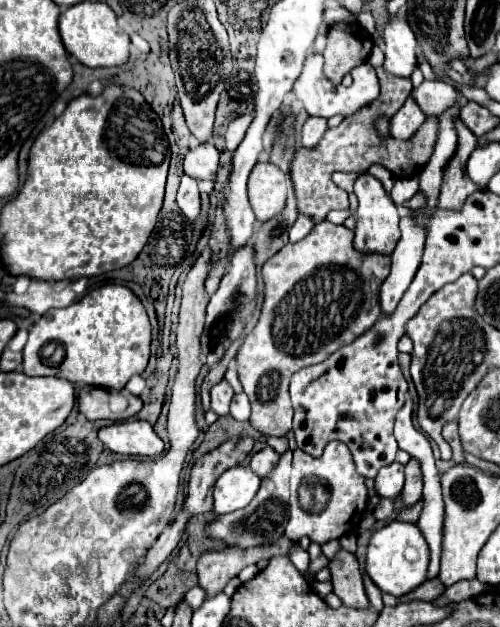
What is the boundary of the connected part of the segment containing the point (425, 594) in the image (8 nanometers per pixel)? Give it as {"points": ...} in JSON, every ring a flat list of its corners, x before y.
{"points":[[434,578,434,580,424,582,424,584,418,586,416,590,404,594,404,596,400,598,400,602,410,602,410,600,428,600,428,602,432,602,432,600,436,600,442,592,444,592,442,582,440,582,438,578]]}

